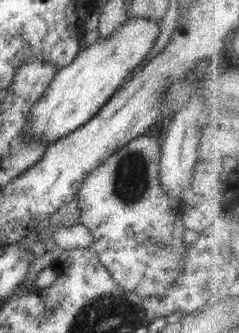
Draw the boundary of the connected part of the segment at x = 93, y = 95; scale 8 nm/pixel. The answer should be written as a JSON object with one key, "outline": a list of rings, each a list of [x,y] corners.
{"outline":[[[129,17],[109,36],[99,37],[89,47],[81,48],[70,64],[57,70],[47,91],[31,107],[25,125],[27,134],[43,138],[49,145],[87,123],[111,99],[125,77],[151,53],[159,33],[159,22],[155,19]]]}

